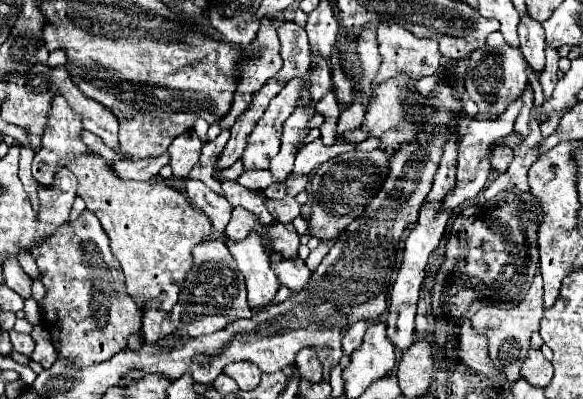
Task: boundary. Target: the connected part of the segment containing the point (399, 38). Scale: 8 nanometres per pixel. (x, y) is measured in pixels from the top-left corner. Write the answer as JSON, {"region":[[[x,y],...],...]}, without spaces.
{"region":[[[383,21],[377,27],[377,41],[379,41],[379,53],[381,53],[381,67],[379,67],[379,73],[377,73],[373,85],[381,85],[383,81],[397,77],[397,75],[421,79],[425,75],[435,75],[437,69],[441,67],[441,53],[437,49],[437,45],[431,39],[417,39],[413,33],[409,33],[401,25]]]}

